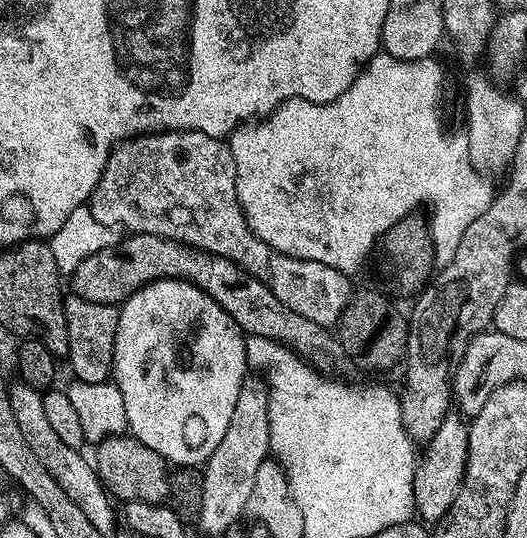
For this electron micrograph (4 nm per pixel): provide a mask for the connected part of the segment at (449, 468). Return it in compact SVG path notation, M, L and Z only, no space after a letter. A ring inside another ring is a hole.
M448 414L441 422L437 434L422 449L421 459L415 466L413 478L413 498L418 519L423 522L438 522L445 518L449 506L453 506L453 498L461 490L461 482L467 465L469 454L469 424L462 415Z

